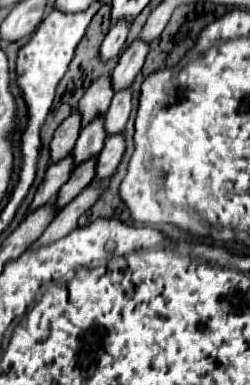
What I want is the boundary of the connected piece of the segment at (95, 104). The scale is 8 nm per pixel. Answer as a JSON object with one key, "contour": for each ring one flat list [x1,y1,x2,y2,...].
{"contour":[[109,76,97,78,89,90,85,92,85,96,81,98,77,110,81,114,81,126,87,126,91,120,103,116,111,104,113,98,113,90,111,90,111,80]]}

